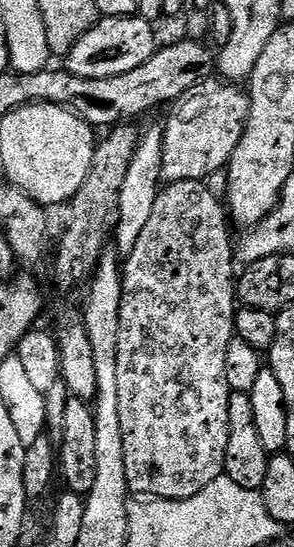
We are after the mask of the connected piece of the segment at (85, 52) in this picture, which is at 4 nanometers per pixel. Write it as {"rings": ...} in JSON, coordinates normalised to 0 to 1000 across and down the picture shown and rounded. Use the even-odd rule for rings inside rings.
{"rings":[[[473,29],[344,31],[224,101],[224,124],[252,139],[282,143],[415,139],[415,132],[442,132],[469,124],[469,117],[497,117],[497,110],[510,110],[510,102],[531,97],[537,75],[517,55],[527,55],[520,42]]]}

